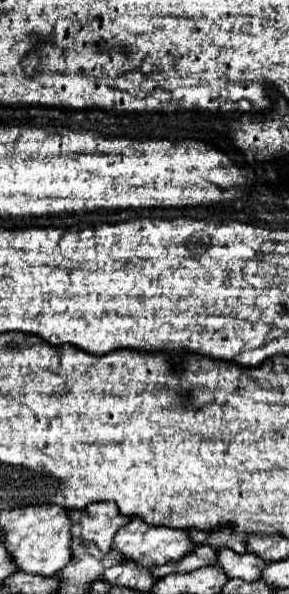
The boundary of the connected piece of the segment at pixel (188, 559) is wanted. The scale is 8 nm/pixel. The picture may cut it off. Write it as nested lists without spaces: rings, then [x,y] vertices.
[[[197,546],[193,552],[185,554],[177,562],[167,562],[163,566],[151,568],[151,574],[155,578],[163,578],[171,572],[191,572],[191,570],[197,570],[203,566],[211,566],[215,560],[217,560],[217,556],[215,556],[215,550],[211,550],[211,546]]]

